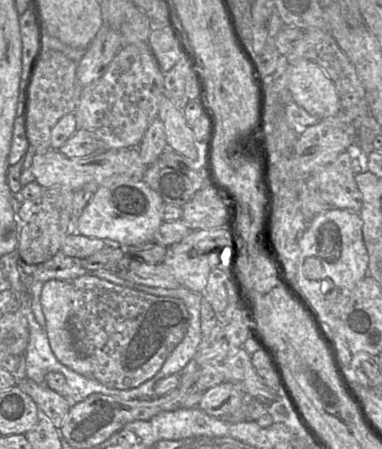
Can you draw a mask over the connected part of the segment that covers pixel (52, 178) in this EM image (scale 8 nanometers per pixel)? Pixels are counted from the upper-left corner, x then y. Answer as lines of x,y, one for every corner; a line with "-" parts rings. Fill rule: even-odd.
131,147
127,149
108,149
80,158
68,158
58,150
49,149
44,154
34,154
30,169
35,181
43,189
61,185
75,191
88,183
95,183
99,187
111,177
142,179
147,167
140,158
138,148

